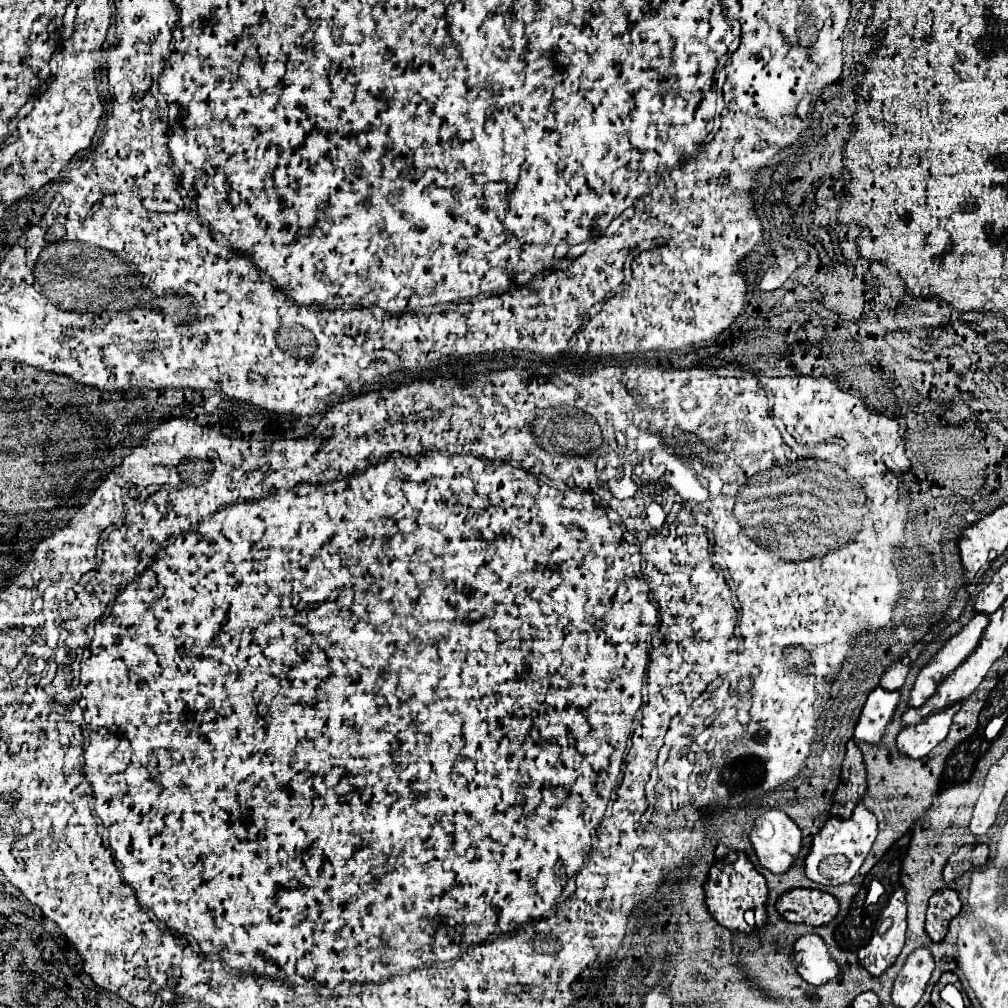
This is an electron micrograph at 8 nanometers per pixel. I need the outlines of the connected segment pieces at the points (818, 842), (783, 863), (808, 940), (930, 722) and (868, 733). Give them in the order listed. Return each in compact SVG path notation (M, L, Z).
M860 802L850 818L830 818L822 830L812 838L810 854L806 856L806 876L818 884L844 884L850 882L866 856L870 854L874 840L878 836L878 820L876 816Z
M780 810L756 818L750 842L760 864L772 874L786 874L802 850L802 830Z
M806 934L796 944L796 970L806 982L820 986L828 980L834 980L842 970L838 962L830 956L826 942L818 934Z
M950 706L950 710L938 710L938 714L930 714L930 718L924 718L918 726L904 726L898 734L900 752L910 758L926 756L948 736L952 718L960 708L962 706Z
M876 688L868 696L868 700L862 708L854 738L870 742L870 744L880 742L882 734L886 734L886 728L894 718L898 700L900 700L900 692L888 692L888 690Z

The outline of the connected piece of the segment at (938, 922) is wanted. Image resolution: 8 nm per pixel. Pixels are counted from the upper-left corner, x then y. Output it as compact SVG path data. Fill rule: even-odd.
M942 888L938 894L930 898L928 916L926 916L926 932L934 942L940 942L946 936L948 922L960 912L962 902L954 888Z

